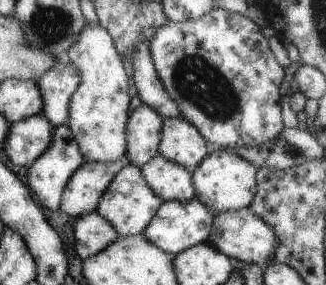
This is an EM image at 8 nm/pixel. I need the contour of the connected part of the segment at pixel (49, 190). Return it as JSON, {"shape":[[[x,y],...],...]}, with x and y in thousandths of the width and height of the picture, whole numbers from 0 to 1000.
{"shape":[[[206,432],[163,453],[163,484],[153,509],[110,554],[86,586],[86,653],[117,705],[147,733],[172,740],[187,723],[187,691],[206,635],[239,593],[242,579],[261,568],[258,547],[242,523],[239,498]]]}

